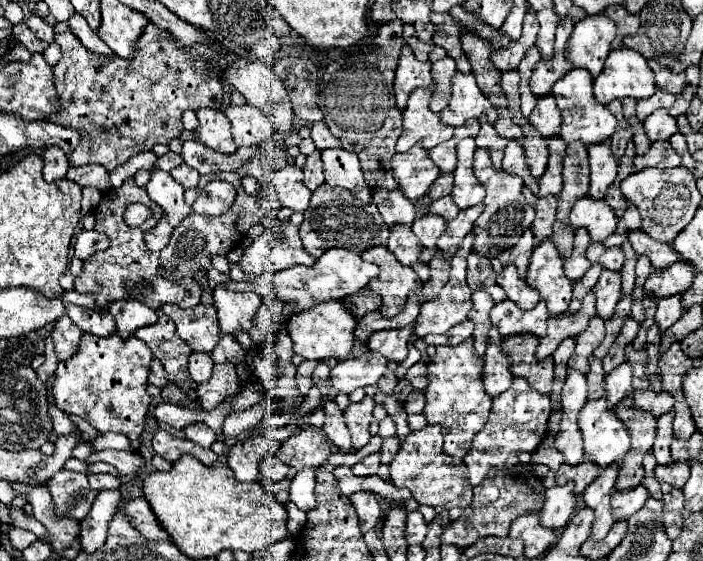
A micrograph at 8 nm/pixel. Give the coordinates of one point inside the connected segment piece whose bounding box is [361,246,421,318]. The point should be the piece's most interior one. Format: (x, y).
(395, 281)

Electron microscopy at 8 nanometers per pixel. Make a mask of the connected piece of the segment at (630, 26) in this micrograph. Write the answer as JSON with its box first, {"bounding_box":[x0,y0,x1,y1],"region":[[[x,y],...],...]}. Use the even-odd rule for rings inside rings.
{"bounding_box":[605,6,639,50],"region":[[[621,6],[621,8],[607,8],[605,16],[609,16],[615,22],[615,26],[617,26],[617,38],[613,40],[613,50],[623,46],[623,38],[625,36],[635,36],[635,32],[639,30],[639,18],[629,14],[625,10],[625,6]]]}

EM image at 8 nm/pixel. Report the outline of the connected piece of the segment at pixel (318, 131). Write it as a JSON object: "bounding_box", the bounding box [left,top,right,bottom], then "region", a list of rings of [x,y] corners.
{"bounding_box":[309,122,341,150],"region":[[[311,122],[309,126],[311,126],[311,138],[313,138],[313,142],[315,142],[315,146],[319,150],[341,146],[341,142],[329,132],[329,128],[325,126],[325,122]]]}

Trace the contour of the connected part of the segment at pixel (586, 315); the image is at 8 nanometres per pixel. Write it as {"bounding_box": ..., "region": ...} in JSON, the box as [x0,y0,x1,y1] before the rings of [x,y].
{"bounding_box":[535,292,595,360],"region":[[[589,292],[583,298],[583,306],[577,314],[549,318],[549,330],[541,338],[539,348],[535,352],[537,360],[549,358],[565,338],[577,338],[579,334],[583,334],[593,316],[595,316],[595,292]]]}

